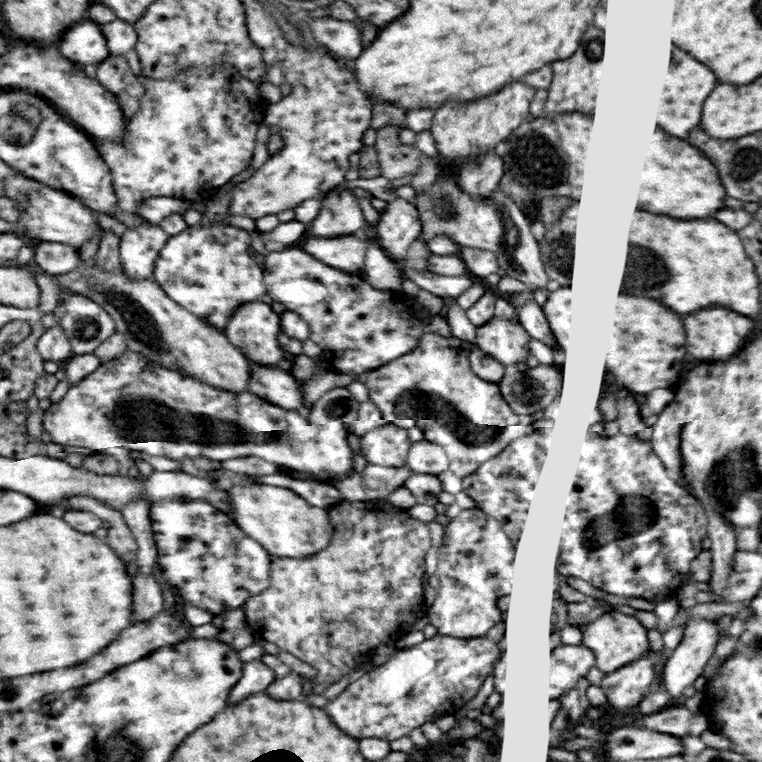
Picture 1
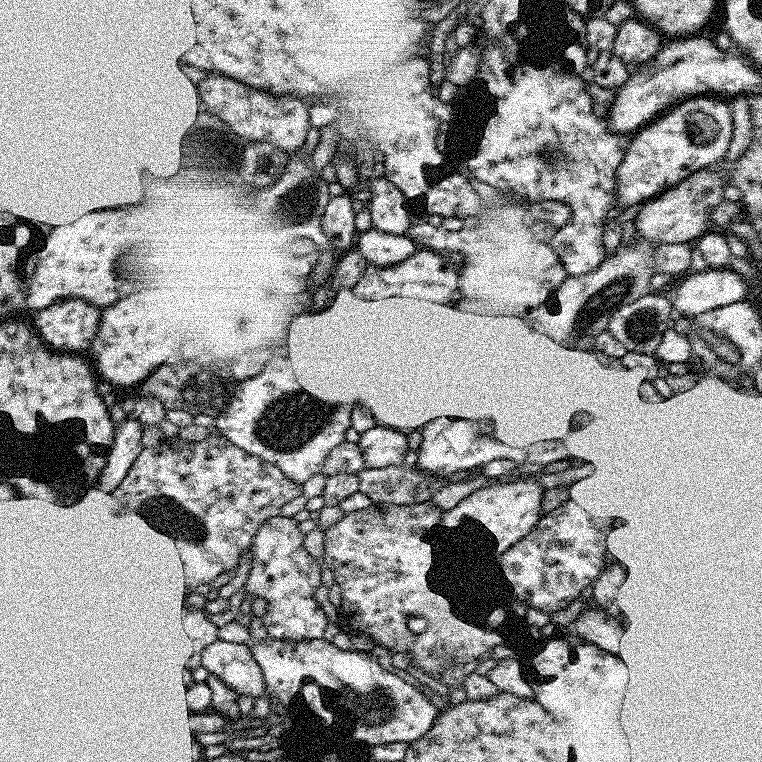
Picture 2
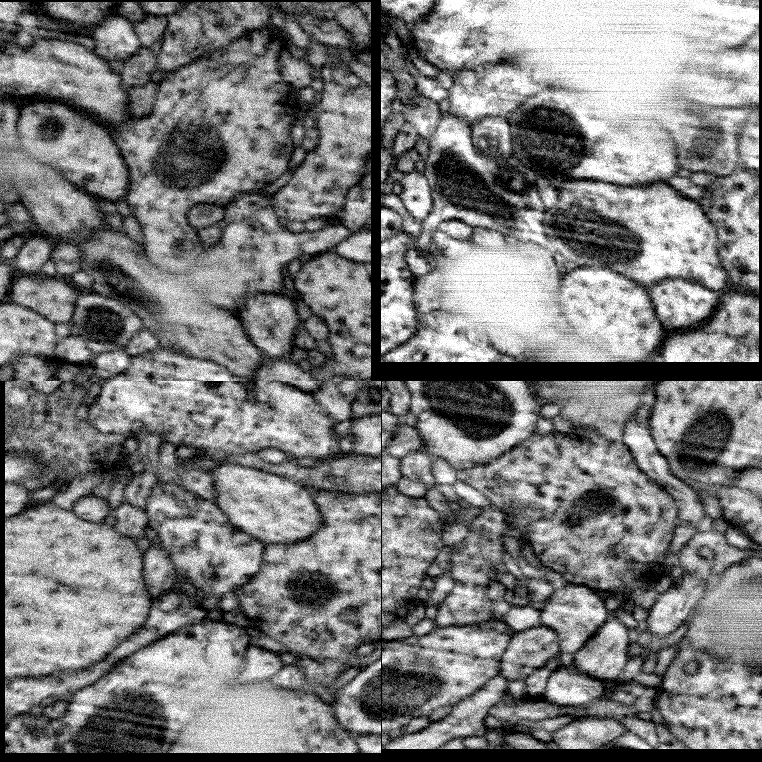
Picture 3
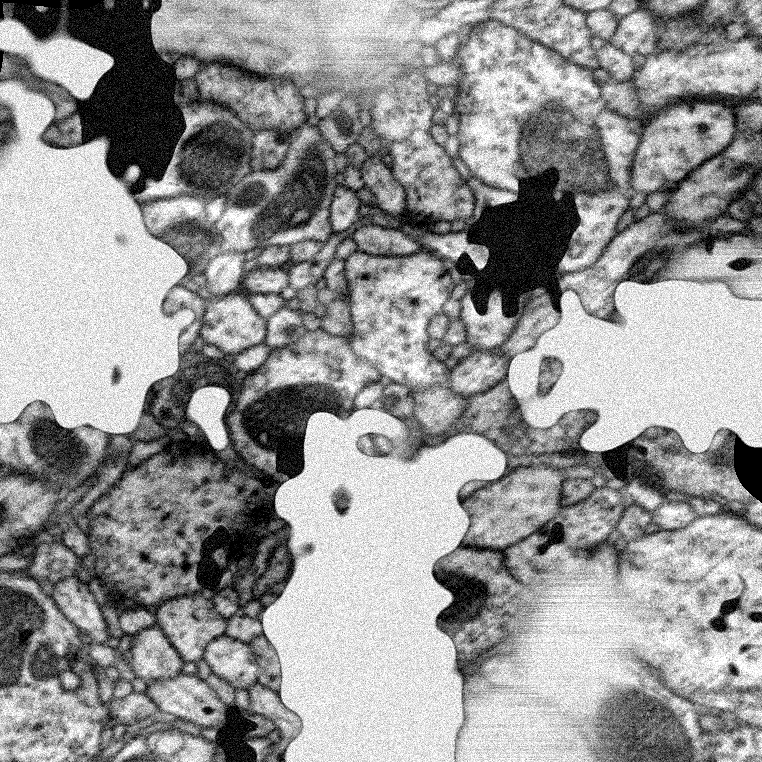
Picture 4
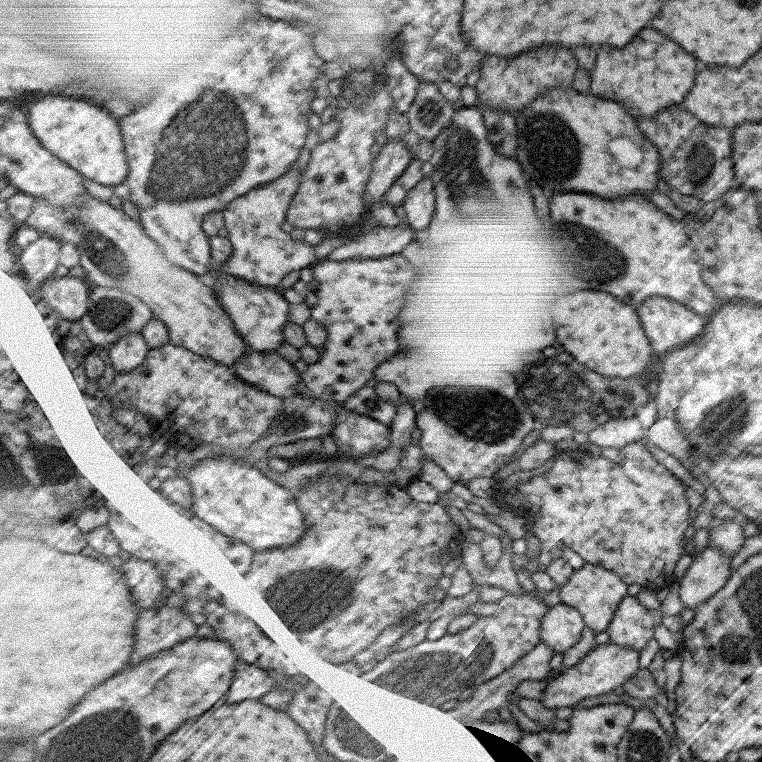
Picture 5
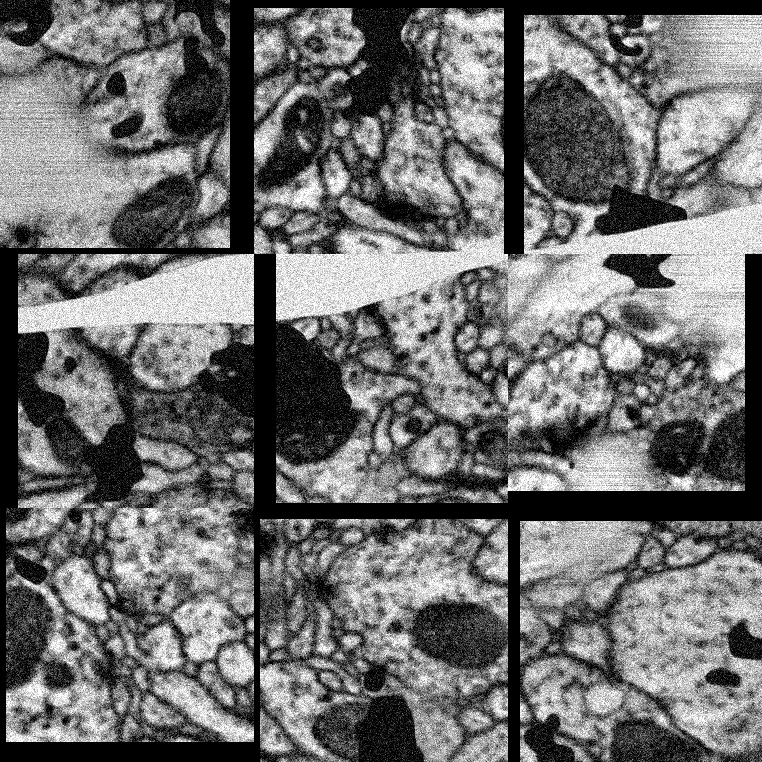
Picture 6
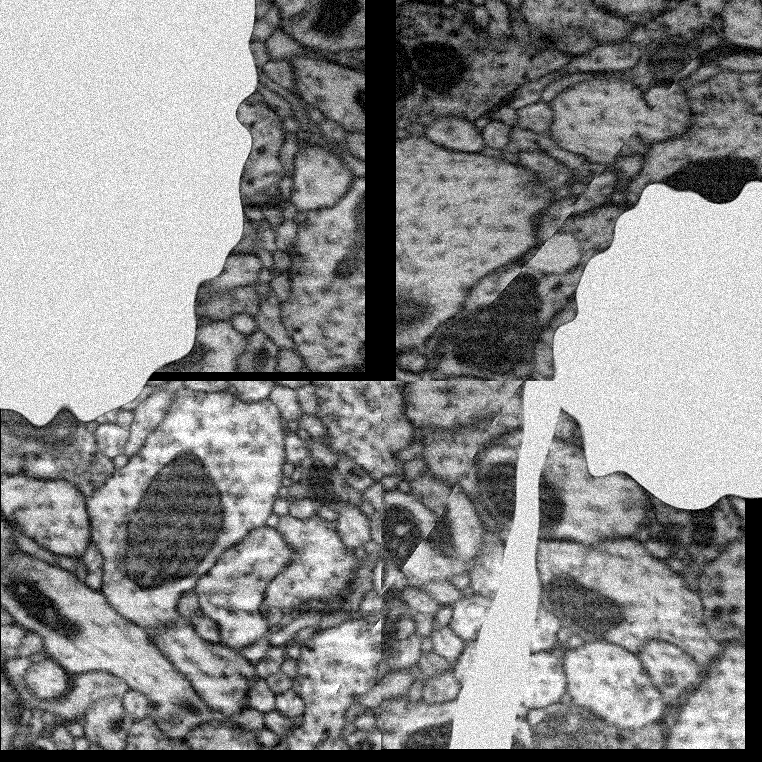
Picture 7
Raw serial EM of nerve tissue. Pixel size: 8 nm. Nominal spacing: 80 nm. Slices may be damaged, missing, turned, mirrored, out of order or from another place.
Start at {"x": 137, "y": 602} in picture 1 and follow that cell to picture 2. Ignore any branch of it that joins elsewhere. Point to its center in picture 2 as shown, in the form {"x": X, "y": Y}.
{"x": 607, "y": 588}

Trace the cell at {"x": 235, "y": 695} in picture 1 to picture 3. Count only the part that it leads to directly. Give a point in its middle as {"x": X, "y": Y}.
{"x": 263, "y": 664}

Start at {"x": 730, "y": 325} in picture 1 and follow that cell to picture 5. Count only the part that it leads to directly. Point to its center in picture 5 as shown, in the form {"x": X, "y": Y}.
{"x": 668, "y": 325}

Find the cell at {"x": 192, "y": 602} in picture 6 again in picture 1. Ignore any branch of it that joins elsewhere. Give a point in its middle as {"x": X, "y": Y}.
{"x": 616, "y": 639}

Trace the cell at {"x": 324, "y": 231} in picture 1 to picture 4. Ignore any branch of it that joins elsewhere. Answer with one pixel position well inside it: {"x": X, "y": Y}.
{"x": 388, "y": 195}

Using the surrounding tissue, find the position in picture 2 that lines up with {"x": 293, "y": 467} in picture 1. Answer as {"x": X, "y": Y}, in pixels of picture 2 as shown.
{"x": 468, "y": 471}

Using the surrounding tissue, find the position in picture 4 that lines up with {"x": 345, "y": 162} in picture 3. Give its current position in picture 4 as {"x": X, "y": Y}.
{"x": 406, "y": 160}

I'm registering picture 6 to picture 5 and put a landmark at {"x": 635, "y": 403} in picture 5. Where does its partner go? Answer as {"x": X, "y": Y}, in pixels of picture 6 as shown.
{"x": 143, "y": 417}

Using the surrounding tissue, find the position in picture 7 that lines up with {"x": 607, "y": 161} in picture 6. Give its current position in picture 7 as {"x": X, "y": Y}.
{"x": 140, "y": 545}

